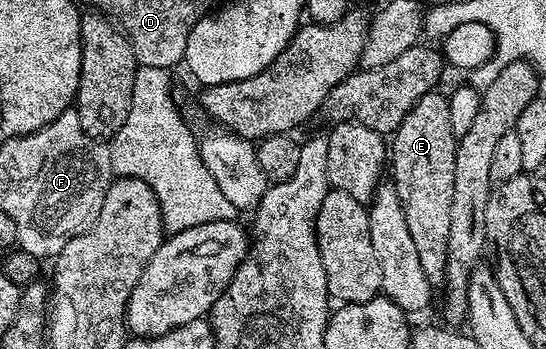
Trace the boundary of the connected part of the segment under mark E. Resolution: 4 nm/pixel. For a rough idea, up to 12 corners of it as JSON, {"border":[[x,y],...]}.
{"border":[[423,95],[391,135],[391,184],[429,284],[445,284],[457,136]]}

